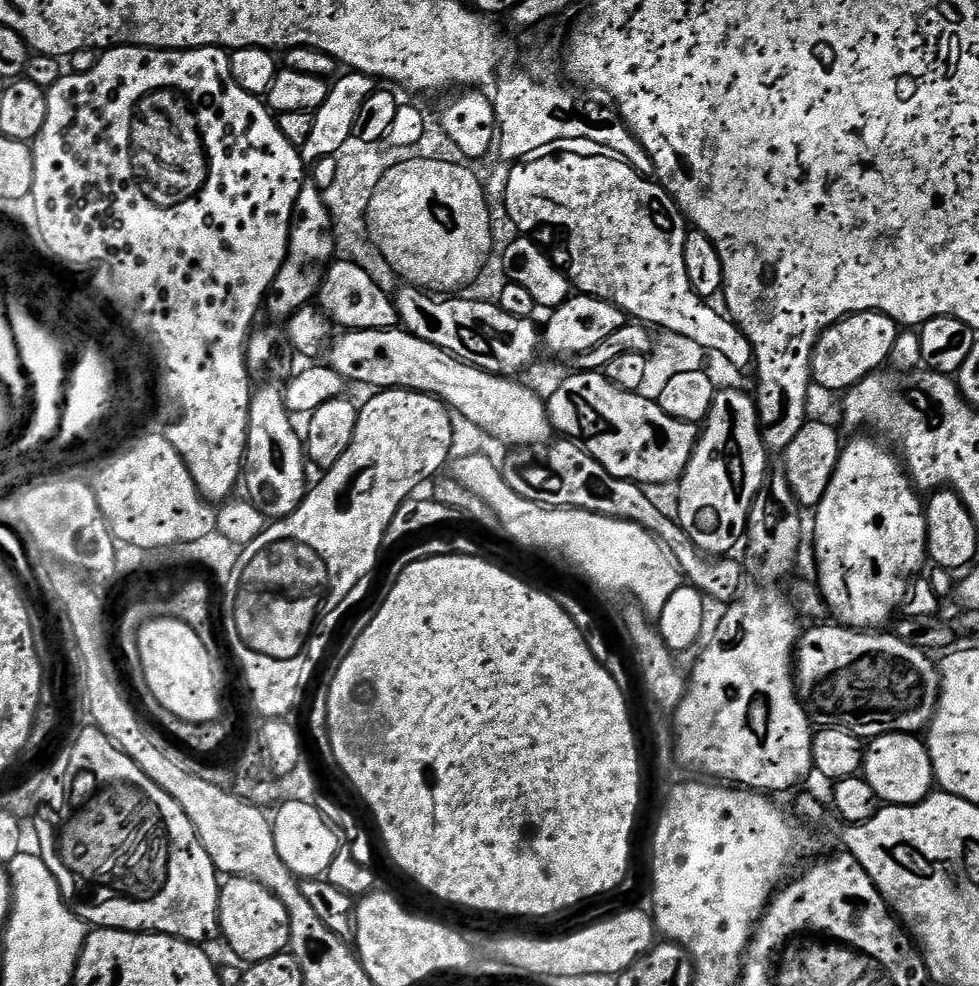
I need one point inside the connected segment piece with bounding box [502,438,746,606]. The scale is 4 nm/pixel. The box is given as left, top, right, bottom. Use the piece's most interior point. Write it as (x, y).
(564, 475)

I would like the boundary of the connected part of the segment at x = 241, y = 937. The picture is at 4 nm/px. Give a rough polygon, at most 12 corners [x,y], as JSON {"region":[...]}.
{"region":[[246,876],[223,881],[220,930],[241,961],[289,947],[286,906]]}

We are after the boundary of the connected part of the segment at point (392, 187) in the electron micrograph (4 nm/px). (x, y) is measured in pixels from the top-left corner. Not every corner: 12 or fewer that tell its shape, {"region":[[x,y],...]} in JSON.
{"region":[[404,158],[371,243],[415,284],[467,284],[492,240],[467,163]]}

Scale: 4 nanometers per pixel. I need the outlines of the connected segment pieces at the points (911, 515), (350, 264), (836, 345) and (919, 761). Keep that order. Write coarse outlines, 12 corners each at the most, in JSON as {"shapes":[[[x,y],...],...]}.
{"shapes":[[[847,441],[814,508],[843,627],[880,627],[928,560],[897,453]],[[352,258],[327,265],[318,307],[341,329],[401,323],[396,302]],[[855,312],[825,330],[812,379],[837,394],[889,363],[898,326]],[[887,732],[862,775],[888,806],[922,802],[936,775],[927,743]]]}

